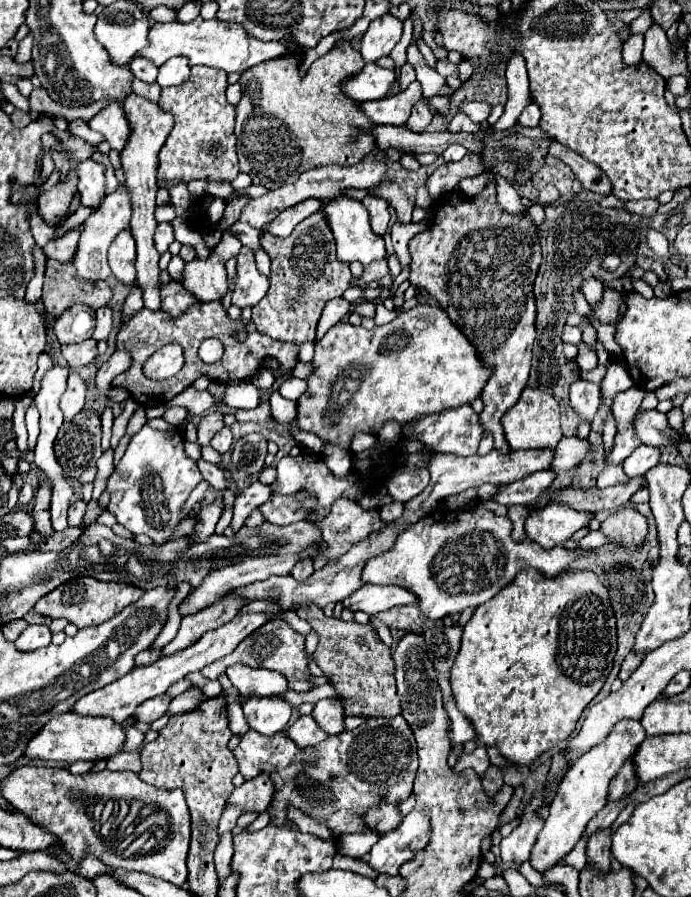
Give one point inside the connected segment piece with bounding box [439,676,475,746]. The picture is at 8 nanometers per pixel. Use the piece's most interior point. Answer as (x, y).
(461, 732)

